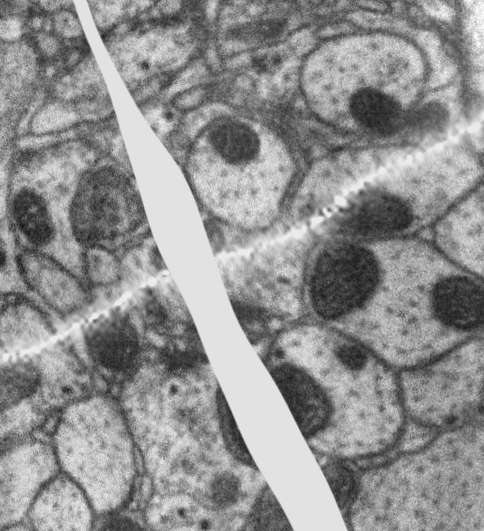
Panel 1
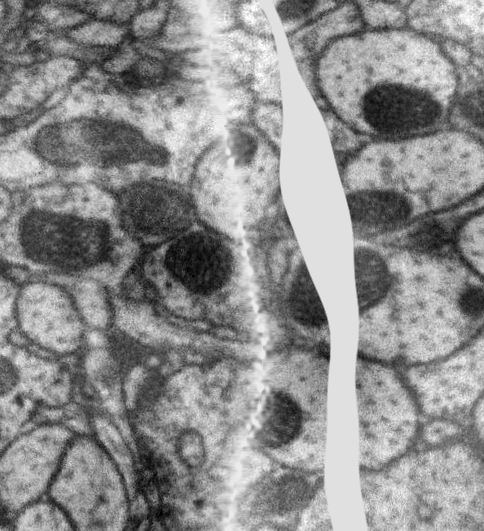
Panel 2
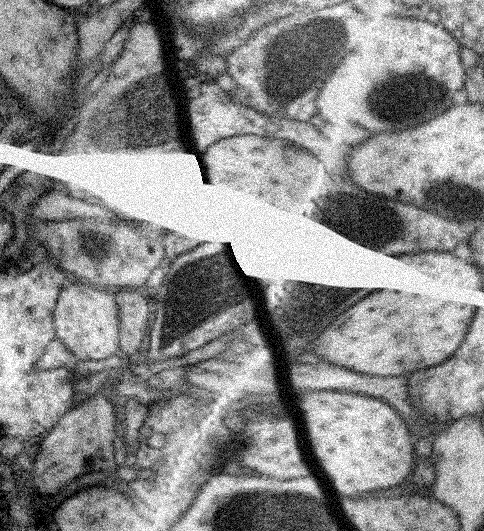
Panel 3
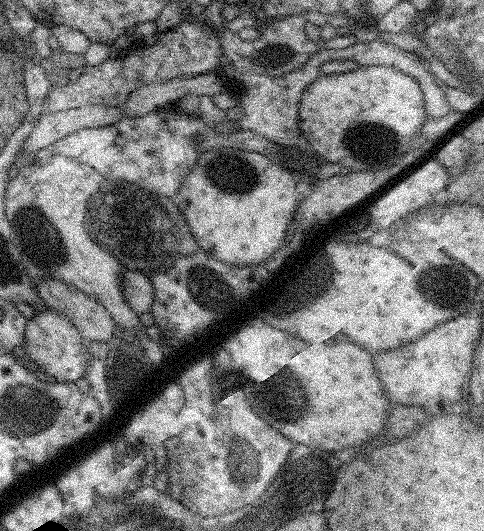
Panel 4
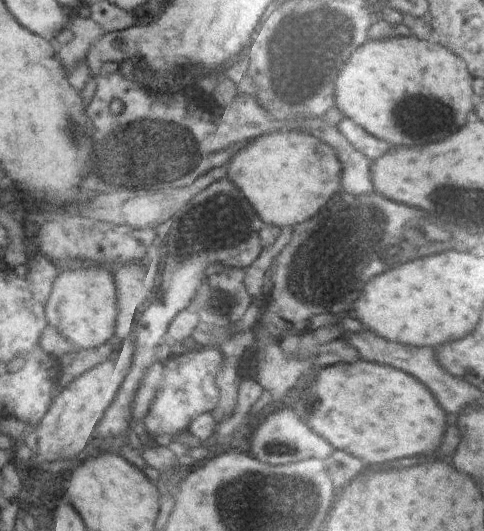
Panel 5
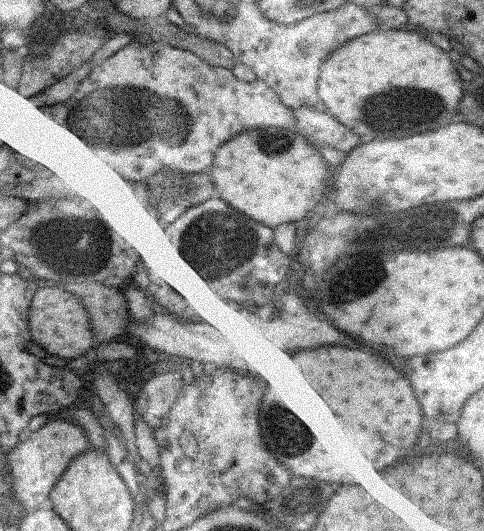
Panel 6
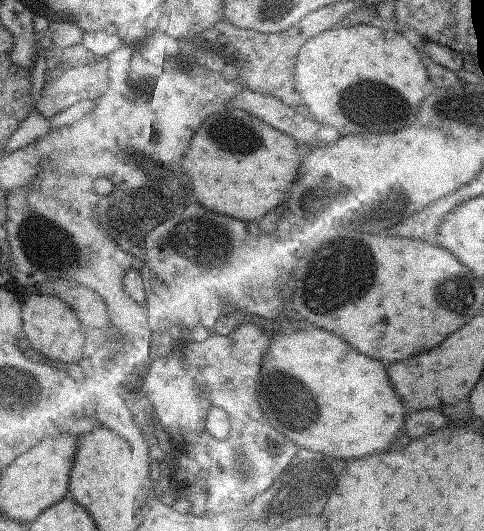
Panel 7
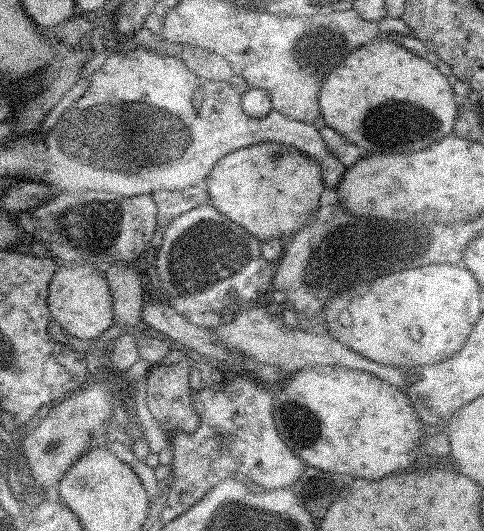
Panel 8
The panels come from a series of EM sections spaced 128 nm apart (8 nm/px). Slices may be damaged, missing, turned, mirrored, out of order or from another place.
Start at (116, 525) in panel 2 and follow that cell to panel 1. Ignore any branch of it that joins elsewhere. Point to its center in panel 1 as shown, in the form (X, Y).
(94, 444)

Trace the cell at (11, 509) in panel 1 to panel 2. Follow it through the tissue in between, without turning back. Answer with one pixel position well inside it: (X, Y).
(25, 473)

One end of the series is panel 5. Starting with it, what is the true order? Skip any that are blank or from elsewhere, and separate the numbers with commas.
5, 3, 8, 6, 2, 7, 4, 1

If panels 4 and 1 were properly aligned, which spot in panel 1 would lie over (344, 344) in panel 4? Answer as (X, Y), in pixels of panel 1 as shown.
(373, 362)

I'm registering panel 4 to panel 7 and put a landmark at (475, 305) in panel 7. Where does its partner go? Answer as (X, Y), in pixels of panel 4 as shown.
(468, 295)

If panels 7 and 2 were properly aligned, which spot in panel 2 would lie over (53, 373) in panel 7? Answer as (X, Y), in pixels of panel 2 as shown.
(41, 364)

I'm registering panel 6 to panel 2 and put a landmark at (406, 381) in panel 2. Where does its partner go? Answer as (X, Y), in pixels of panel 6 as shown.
(400, 378)

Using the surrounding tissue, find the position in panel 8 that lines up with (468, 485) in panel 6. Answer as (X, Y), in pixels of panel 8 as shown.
(463, 491)

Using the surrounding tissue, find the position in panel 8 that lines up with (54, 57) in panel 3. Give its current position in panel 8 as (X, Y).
(40, 71)

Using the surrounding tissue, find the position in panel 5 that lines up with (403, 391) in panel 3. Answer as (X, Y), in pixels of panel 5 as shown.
(421, 364)

